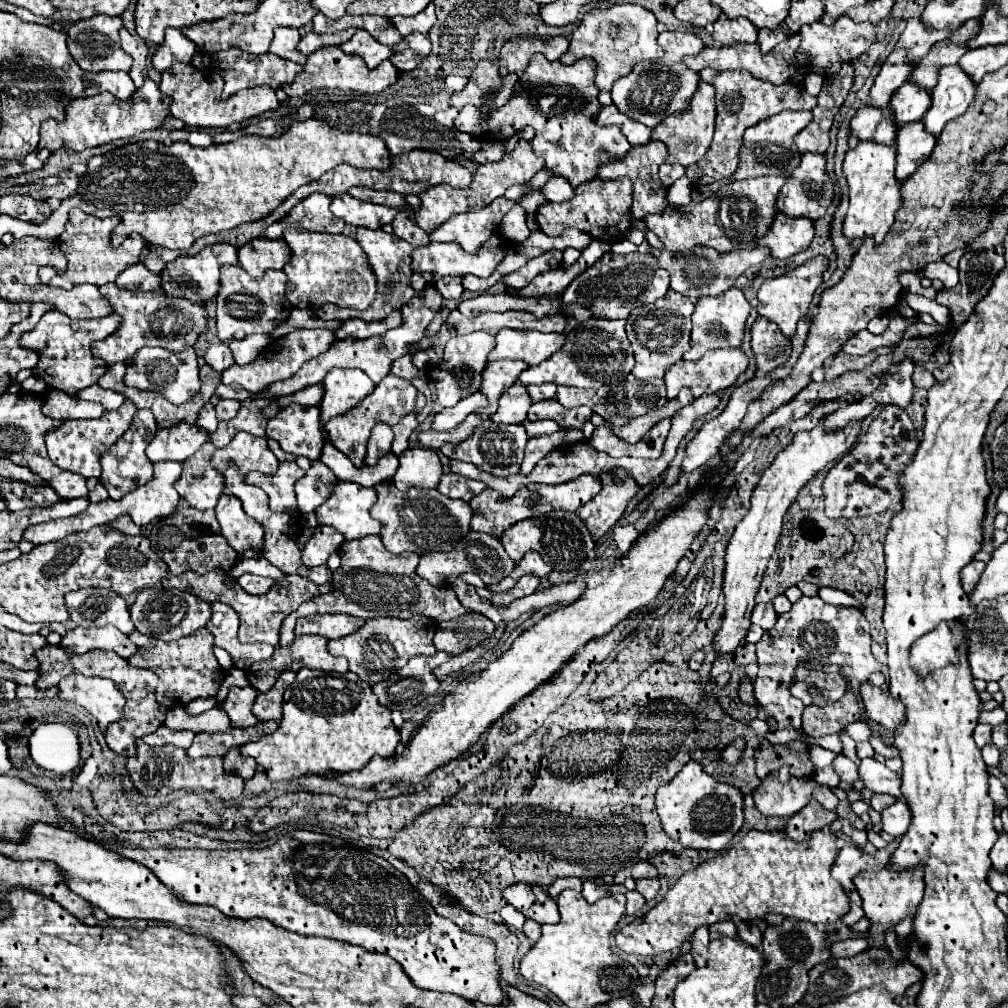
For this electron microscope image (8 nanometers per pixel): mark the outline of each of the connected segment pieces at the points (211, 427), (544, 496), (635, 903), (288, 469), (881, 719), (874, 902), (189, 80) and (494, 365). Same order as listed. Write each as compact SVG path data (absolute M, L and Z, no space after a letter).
M207 402L199 412L196 425L209 432L214 432L217 428L217 424L218 419L216 417L214 406L210 402Z
M583 474L577 480L565 482L565 484L557 484L557 486L549 486L549 484L529 484L519 488L519 492L513 498L501 498L495 490L487 488L483 490L479 496L475 496L469 504L473 508L473 518L471 518L471 530L477 532L485 532L491 536L501 536L507 528L511 528L515 522L525 520L525 518L537 518L543 514L549 514L553 510L569 510L575 512L579 506L587 504L591 498L595 498L595 494L599 494L601 490L601 482L597 476L591 474Z
M633 890L633 892L627 892L625 894L627 896L627 914L633 914L633 912L637 912L643 904L645 904L645 898L637 892L637 890Z
M281 462L277 474L265 476L259 472L249 472L249 482L261 486L269 496L269 508L273 512L289 512L299 514L295 508L295 482L303 478L305 472L295 462Z
M863 682L859 686L859 692L861 692L869 718L883 724L885 728L887 728L887 716L903 716L903 712L905 712L905 706L897 698L893 698L883 688L873 686L871 682Z
M885 866L883 870L877 870L877 872L861 872L853 878L853 882L855 882L859 896L863 898L865 916L873 922L873 928L869 932L873 944L869 946L883 948L885 928L893 928L905 916L915 916L917 906L923 898L923 870L907 870L907 872L903 870L903 874L891 874L891 870L887 870Z
M175 64L175 66L169 66L161 74L161 84L159 84L159 90L173 100L171 116L183 120L189 126L195 126L195 128L227 128L231 122L243 122L243 120L249 120L253 116L261 116L265 112L275 112L279 108L279 100L277 100L275 92L267 86L259 86L257 90L241 90L239 94L233 94L229 100L221 100L217 88L197 90L197 82L199 82L197 72L199 70L191 64L187 64L187 66Z
M497 360L489 362L487 370L483 372L483 384L481 384L481 394L489 400L489 406L479 412L481 418L489 418L497 410L497 400L501 394L513 386L523 370L529 366L519 360Z

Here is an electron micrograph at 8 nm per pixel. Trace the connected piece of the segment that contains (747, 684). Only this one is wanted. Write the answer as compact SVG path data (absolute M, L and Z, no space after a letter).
M743 676L741 678L741 684L739 684L739 700L743 704L749 704L749 706L759 708L759 702L753 696L753 678L749 678L749 676Z

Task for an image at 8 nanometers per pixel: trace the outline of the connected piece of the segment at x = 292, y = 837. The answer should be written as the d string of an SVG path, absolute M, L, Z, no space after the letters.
M293 830L291 834L281 836L273 846L261 850L201 850L163 846L125 848L97 838L93 840L129 860L147 866L179 900L185 900L189 904L215 906L231 918L265 918L275 926L297 934L335 938L349 944L357 944L371 952L387 954L395 962L399 962L411 982L423 990L449 992L487 1006L503 1006L507 1002L507 994L501 988L499 980L501 970L495 958L495 942L483 936L463 932L451 920L435 914L433 906L419 894L415 886L411 886L405 874L393 868L385 858L361 850L341 838L319 832Z

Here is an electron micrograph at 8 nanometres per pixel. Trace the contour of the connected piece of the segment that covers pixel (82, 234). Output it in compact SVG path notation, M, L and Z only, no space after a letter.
M81 210L71 212L69 214L69 222L65 226L65 232L59 236L59 246L65 252L67 260L69 260L69 268L63 274L57 274L55 278L51 278L49 286L55 288L63 288L63 290L71 290L77 284L95 284L95 286L103 286L109 282L115 282L115 278L131 264L139 262L139 254L145 246L143 238L139 234L131 234L123 240L123 244L119 248L113 248L109 242L111 230L121 222L121 218L95 218L95 216L87 216Z

